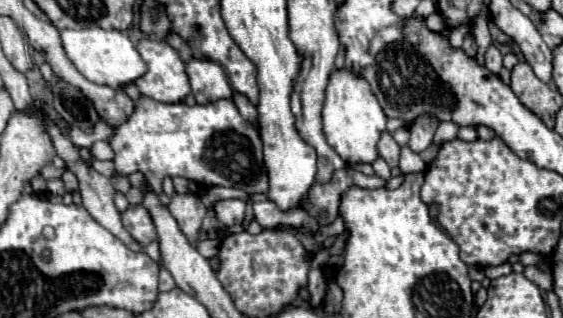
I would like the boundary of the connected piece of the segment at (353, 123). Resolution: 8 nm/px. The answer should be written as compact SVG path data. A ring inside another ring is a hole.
M347 69L333 71L323 105L323 133L327 143L337 151L337 155L349 165L373 163L379 157L377 141L385 131L385 123L387 117L383 115L367 81L351 75Z

